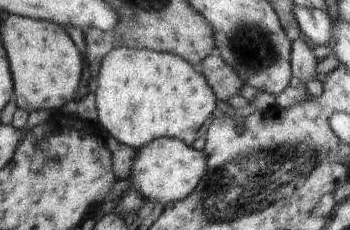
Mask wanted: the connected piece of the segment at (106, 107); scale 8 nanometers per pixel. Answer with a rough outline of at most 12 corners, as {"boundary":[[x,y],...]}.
{"boundary":[[117,47],[95,95],[108,136],[136,151],[191,146],[216,94],[173,53]]}

